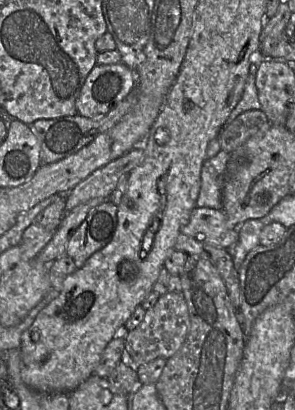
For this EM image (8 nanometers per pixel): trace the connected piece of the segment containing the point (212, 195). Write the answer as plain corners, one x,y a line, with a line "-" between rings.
221,149
217,155
204,161
196,206
212,209
222,208
223,176
229,154

